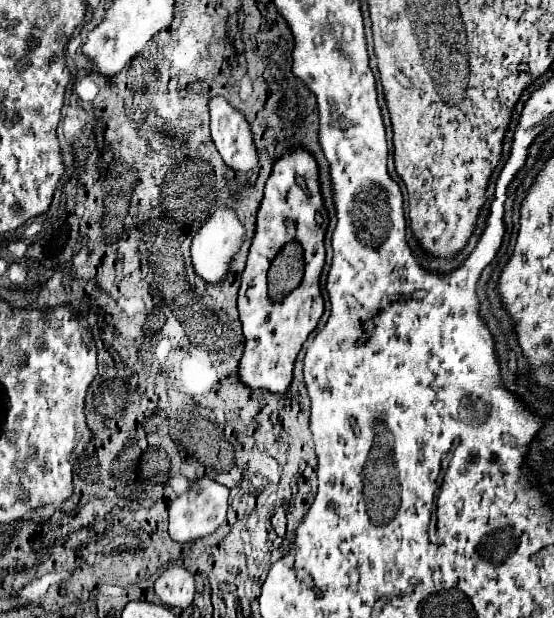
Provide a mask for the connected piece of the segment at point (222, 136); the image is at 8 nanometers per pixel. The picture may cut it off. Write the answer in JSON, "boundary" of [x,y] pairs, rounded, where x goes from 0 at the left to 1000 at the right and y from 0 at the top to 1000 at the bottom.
{"boundary":[[[399,154],[381,157],[374,173],[381,186],[381,222],[403,261],[428,277],[453,277],[464,270],[464,244],[442,189]]]}

